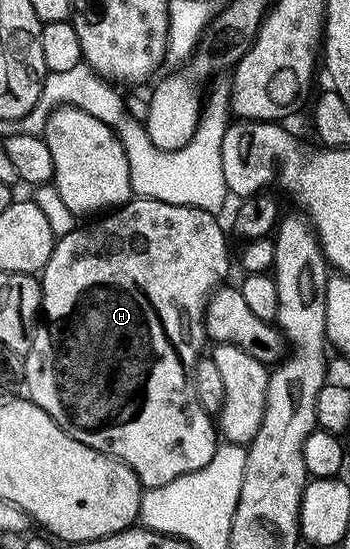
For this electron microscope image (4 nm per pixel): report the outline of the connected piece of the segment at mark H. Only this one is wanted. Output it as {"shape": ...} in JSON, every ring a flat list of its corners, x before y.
{"shape":[[131,198,118,210,112,211,104,220,96,224,76,226,71,233,56,239,55,248,49,254,49,262,41,270,43,285,43,306,41,323,31,338,31,349,21,360,21,380,27,383,26,395,45,414,56,420,77,442,89,446,106,456,124,460,137,474,144,489,165,486,173,478,181,478,193,470,201,470,213,458,217,447,217,424,214,419,193,399,189,391,189,370,171,344,171,338,163,324,177,325,179,315,184,318,197,318,199,308,207,309,208,295,224,283,227,271,233,264,233,252,227,249,227,236,219,225,220,217,201,208,185,205,170,205,169,202]]}

